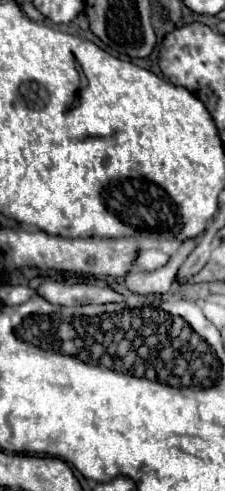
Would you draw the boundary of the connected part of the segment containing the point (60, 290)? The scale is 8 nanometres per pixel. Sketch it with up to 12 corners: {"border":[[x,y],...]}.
{"border":[[47,280],[37,292],[61,306],[123,302],[119,292],[93,284]]}

